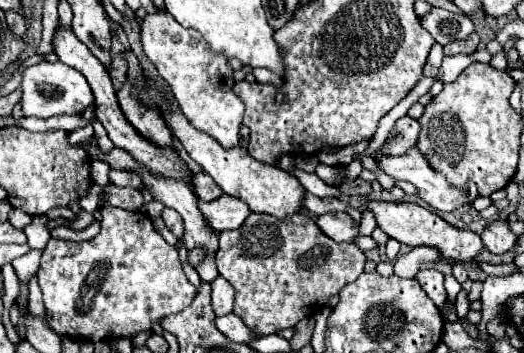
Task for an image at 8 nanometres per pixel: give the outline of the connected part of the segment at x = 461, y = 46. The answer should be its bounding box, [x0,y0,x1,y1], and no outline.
[445,35,477,55]

